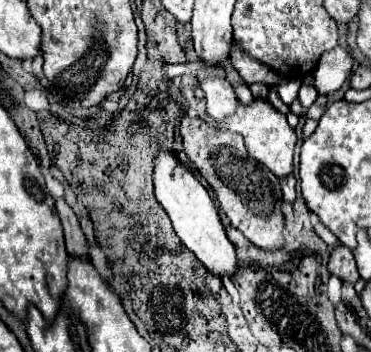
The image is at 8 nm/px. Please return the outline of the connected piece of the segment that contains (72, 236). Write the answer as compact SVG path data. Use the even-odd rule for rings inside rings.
M56 198L56 210L58 210L58 216L60 216L60 220L62 220L68 254L76 254L76 256L88 258L86 238L84 238L84 234L82 234L82 230L80 230L80 224L78 224L78 218L76 218L74 210L66 204L64 198Z

